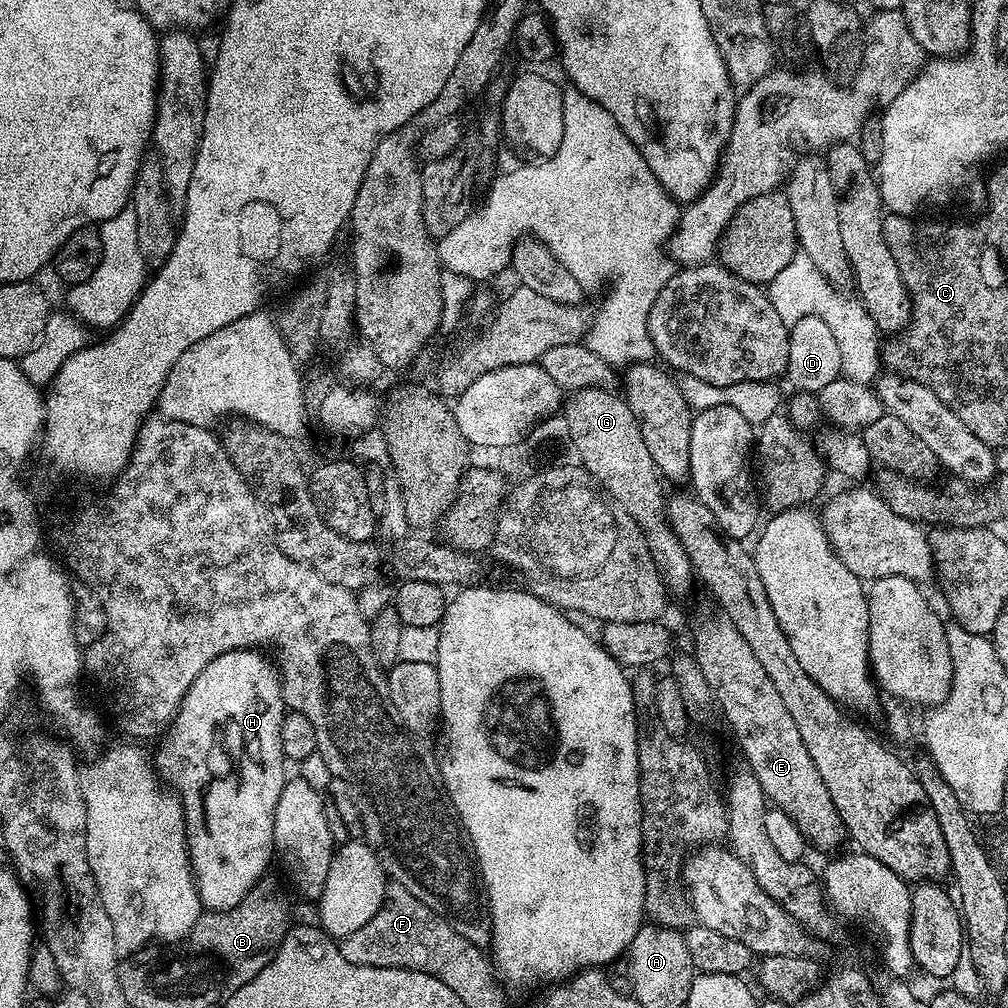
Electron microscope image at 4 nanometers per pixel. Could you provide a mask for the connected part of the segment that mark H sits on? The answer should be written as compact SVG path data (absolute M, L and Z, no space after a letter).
M239 648L214 658L194 678L194 686L186 690L179 712L159 741L160 749L154 752L156 771L174 789L184 807L192 879L200 891L201 905L209 912L225 912L238 906L253 886L265 879L264 871L274 860L274 806L278 806L278 794L282 794L286 783L280 737L286 705L277 665L264 654L254 648Z

